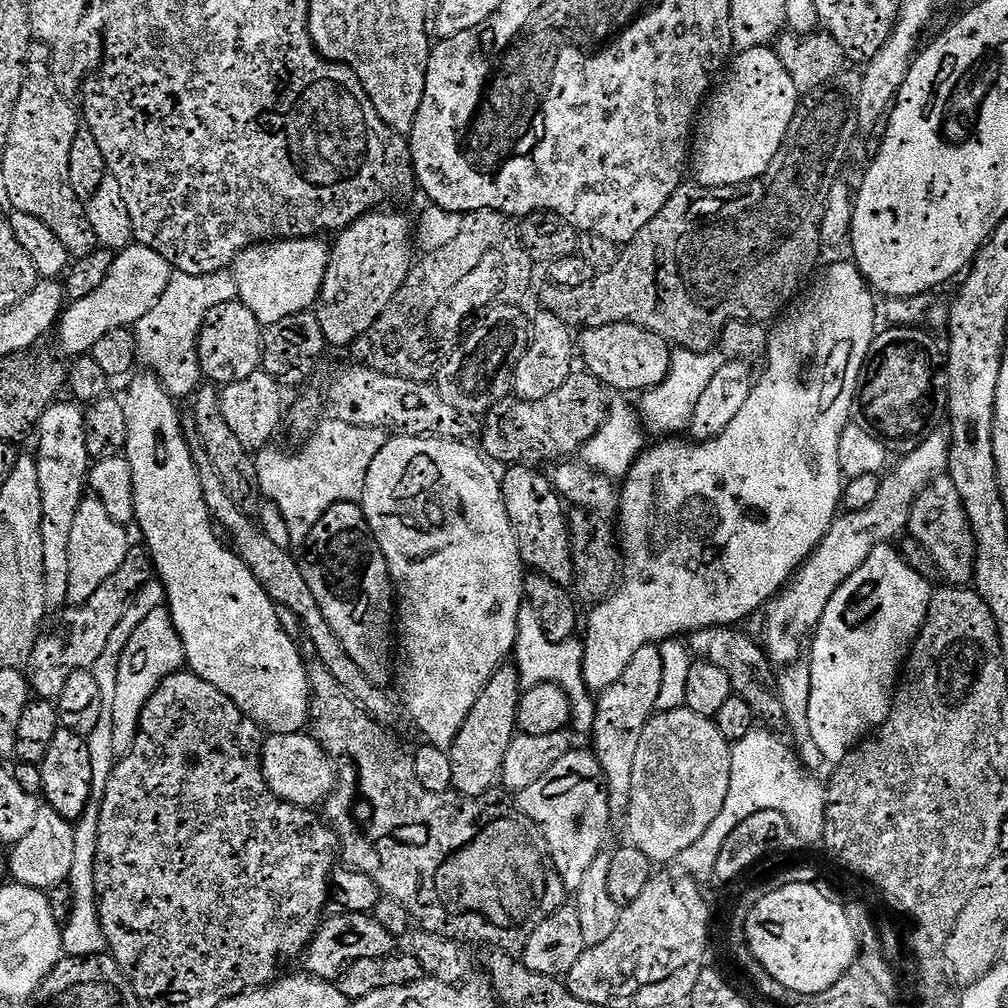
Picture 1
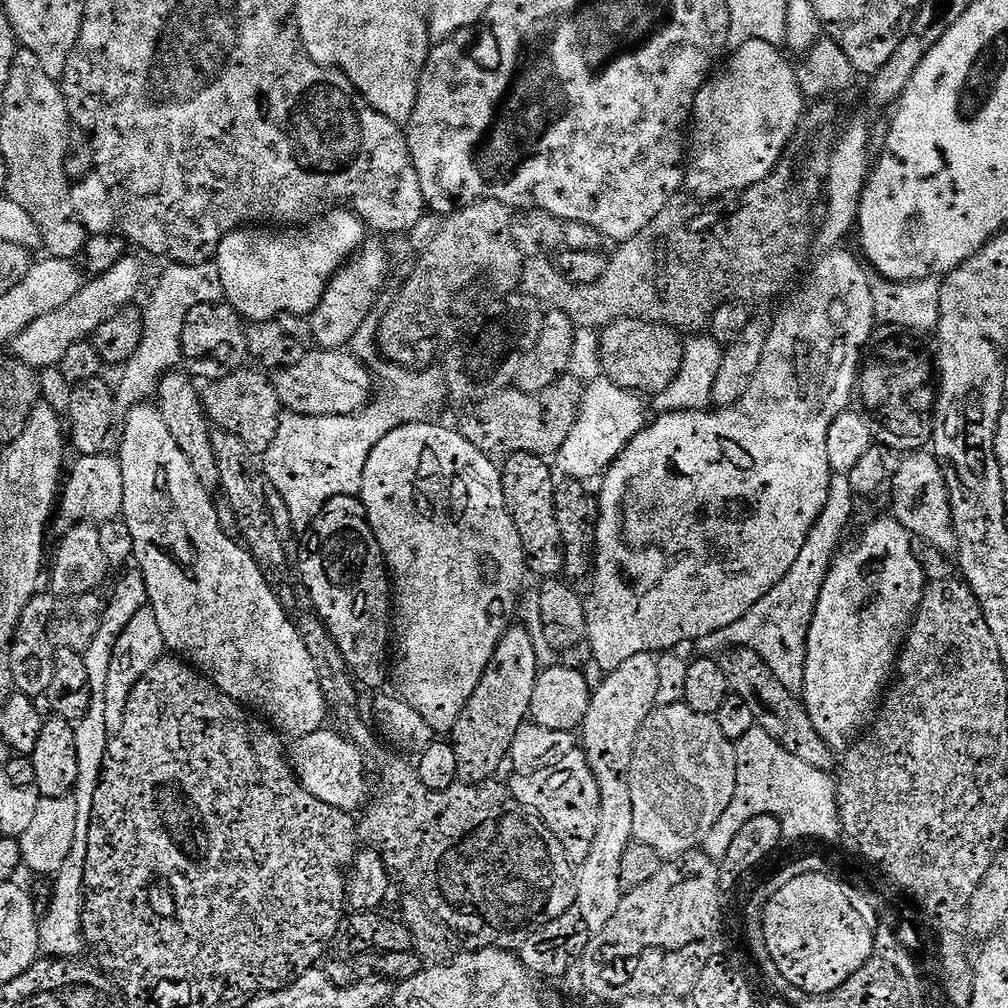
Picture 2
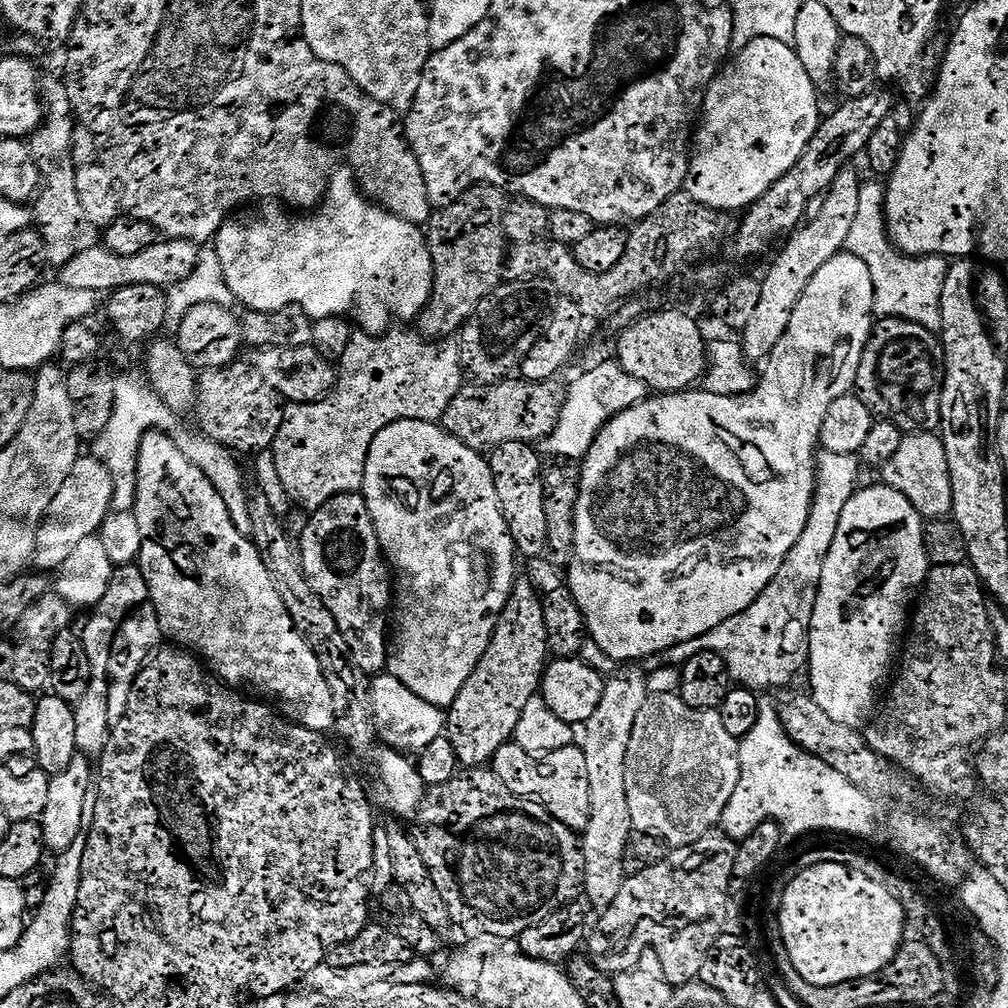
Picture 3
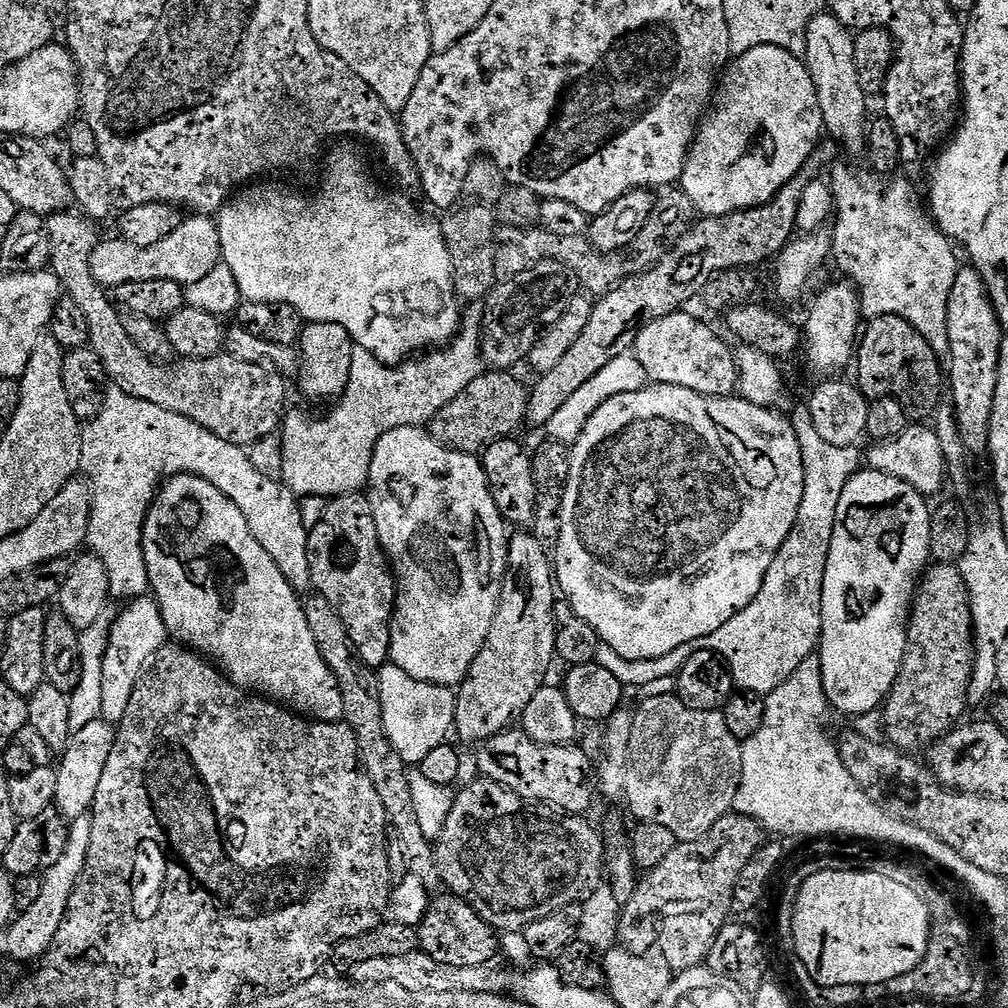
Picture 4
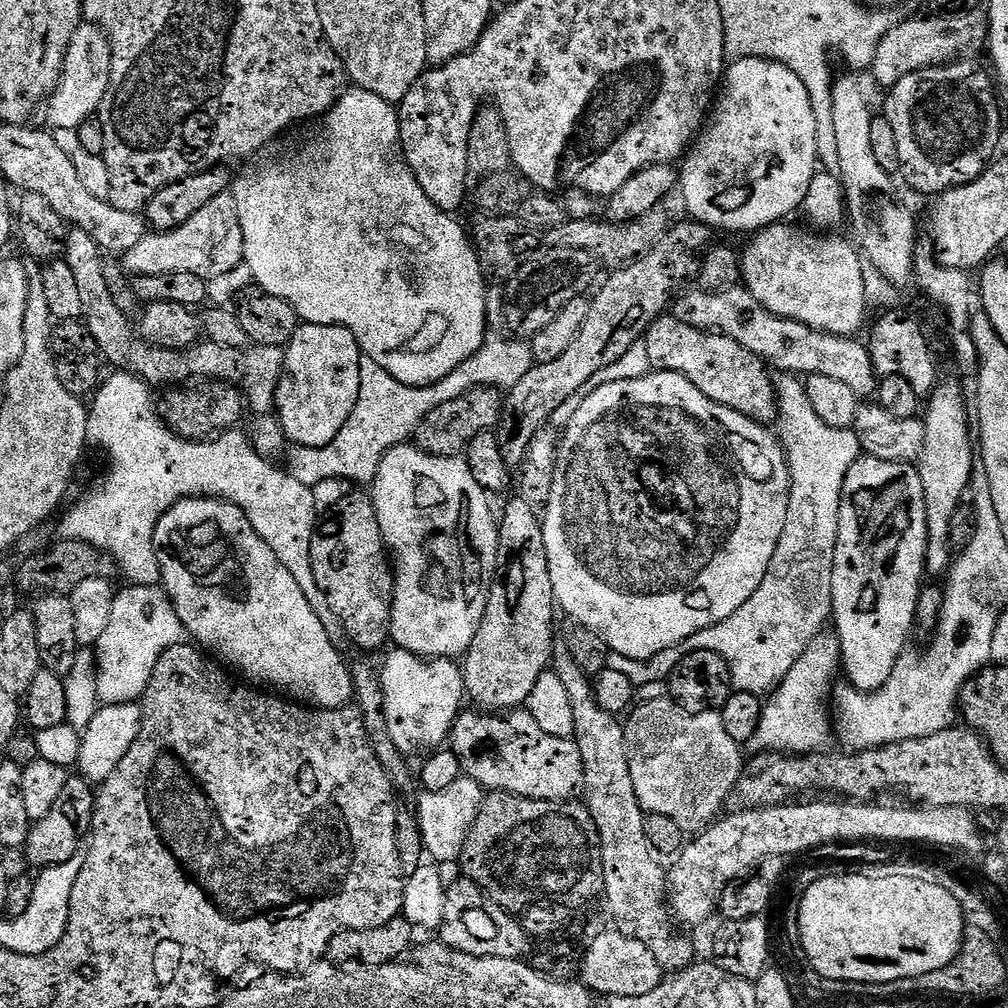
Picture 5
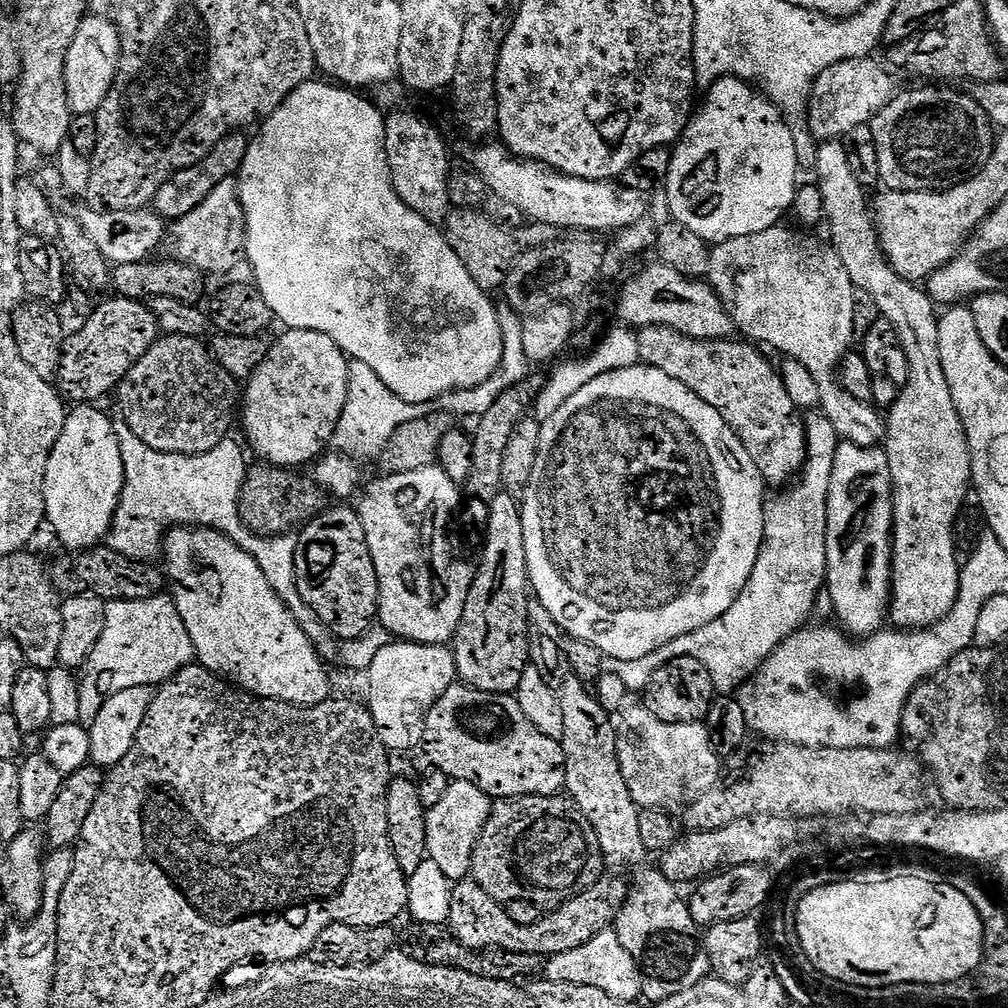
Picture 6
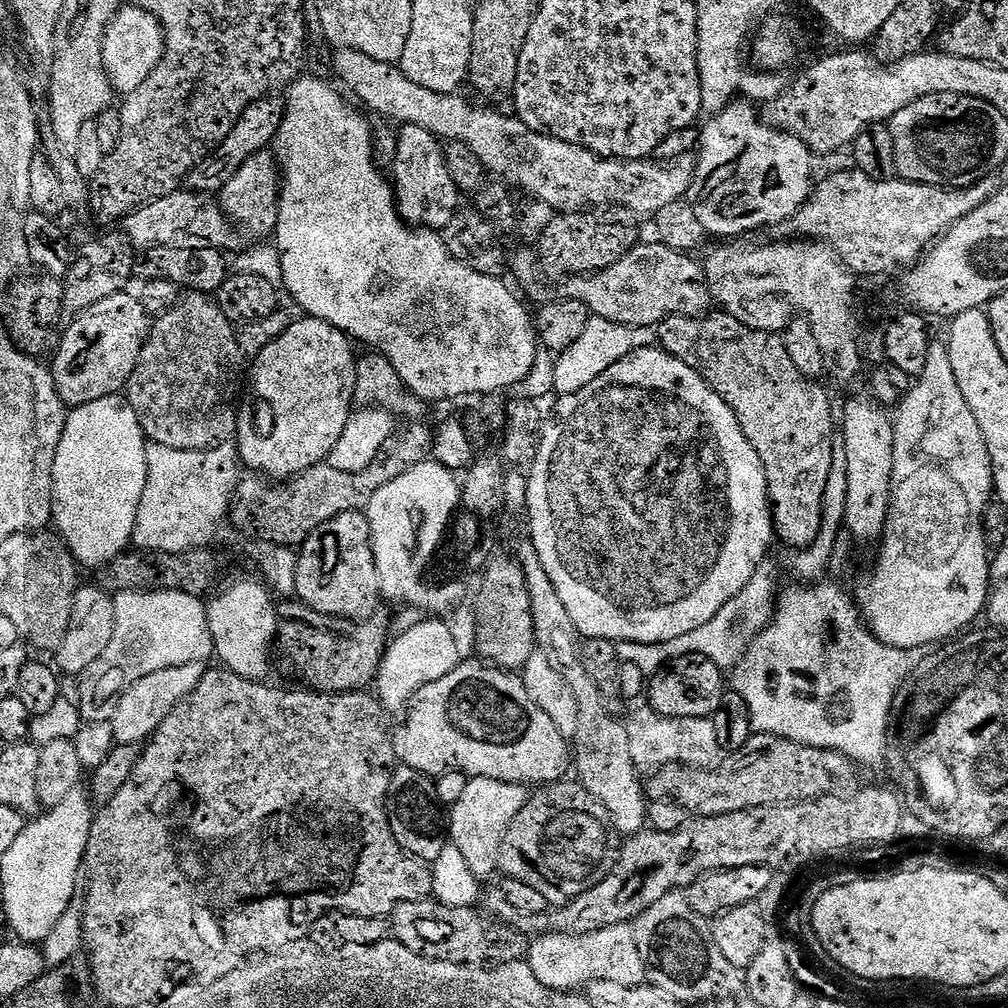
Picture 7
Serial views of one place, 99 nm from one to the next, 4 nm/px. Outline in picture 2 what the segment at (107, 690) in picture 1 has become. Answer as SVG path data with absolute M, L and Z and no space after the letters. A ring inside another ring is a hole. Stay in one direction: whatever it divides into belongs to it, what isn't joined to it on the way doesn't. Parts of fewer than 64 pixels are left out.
M132 570L132 572L124 575L117 584L109 604L107 601L101 613L103 620L99 626L98 634L84 650L84 660L90 676L91 706L89 706L87 714L75 725L79 778L74 789L74 799L78 806L82 804L94 806L94 797L97 794L100 782L103 780L104 762L108 755L108 744L111 740L106 725L106 685L114 648L117 646L118 638L121 637L127 623L138 614L139 610L148 605L148 590L144 575L139 570Z

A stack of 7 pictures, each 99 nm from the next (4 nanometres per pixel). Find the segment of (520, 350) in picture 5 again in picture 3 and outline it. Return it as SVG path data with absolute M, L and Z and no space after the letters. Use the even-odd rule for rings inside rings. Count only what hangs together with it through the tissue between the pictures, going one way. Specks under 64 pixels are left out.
M393 326L383 334L353 331L350 346L346 346L346 350L338 357L338 379L332 391L312 403L289 403L285 407L282 426L271 450L293 505L300 507L301 504L307 510L315 510L338 494L360 492L364 487L370 446L374 438L386 430L386 426L399 420L443 421L446 406L454 402L466 383L459 343L452 338L431 341L404 328L407 327Z

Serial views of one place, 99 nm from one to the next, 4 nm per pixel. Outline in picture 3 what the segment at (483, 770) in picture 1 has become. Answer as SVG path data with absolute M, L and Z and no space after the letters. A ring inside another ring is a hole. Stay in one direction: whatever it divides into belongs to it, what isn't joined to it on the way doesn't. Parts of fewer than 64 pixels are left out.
M542 648L540 654L482 654L474 674L466 678L466 686L458 690L458 698L454 698L452 707L446 712L446 735L454 746L454 754L458 754L461 765L465 769L482 768L491 765L494 754L502 750L502 746L515 737L518 718L522 718L522 710L532 696L541 691L541 680L544 674L536 674L538 668L545 668L542 663ZM522 666L534 668L534 674L522 674Z

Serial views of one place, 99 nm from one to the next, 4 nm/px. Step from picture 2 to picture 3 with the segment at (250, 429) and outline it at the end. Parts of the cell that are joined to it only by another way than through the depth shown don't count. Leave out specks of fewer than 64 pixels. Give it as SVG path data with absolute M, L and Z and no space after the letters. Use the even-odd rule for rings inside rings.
M237 360L224 368L205 369L199 377L194 413L199 431L212 441L249 456L271 449L282 426L285 405L283 398L264 382L260 373L247 361Z

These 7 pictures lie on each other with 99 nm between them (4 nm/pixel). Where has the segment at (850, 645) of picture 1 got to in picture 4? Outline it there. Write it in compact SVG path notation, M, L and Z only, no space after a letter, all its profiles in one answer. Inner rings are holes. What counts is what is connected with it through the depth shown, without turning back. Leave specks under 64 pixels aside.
M871 470L855 472L838 498L834 534L822 586L822 630L818 655L826 698L833 709L864 716L881 707L888 685L900 666L901 648L908 636L910 609L920 577L932 555L929 501L902 478Z

